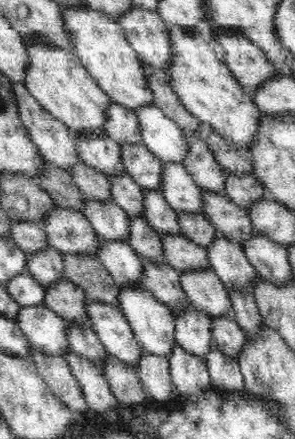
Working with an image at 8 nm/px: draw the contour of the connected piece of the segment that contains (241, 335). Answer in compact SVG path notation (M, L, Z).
M231 315L211 317L213 322L212 347L222 351L225 355L238 358L239 351L247 343L247 335Z

